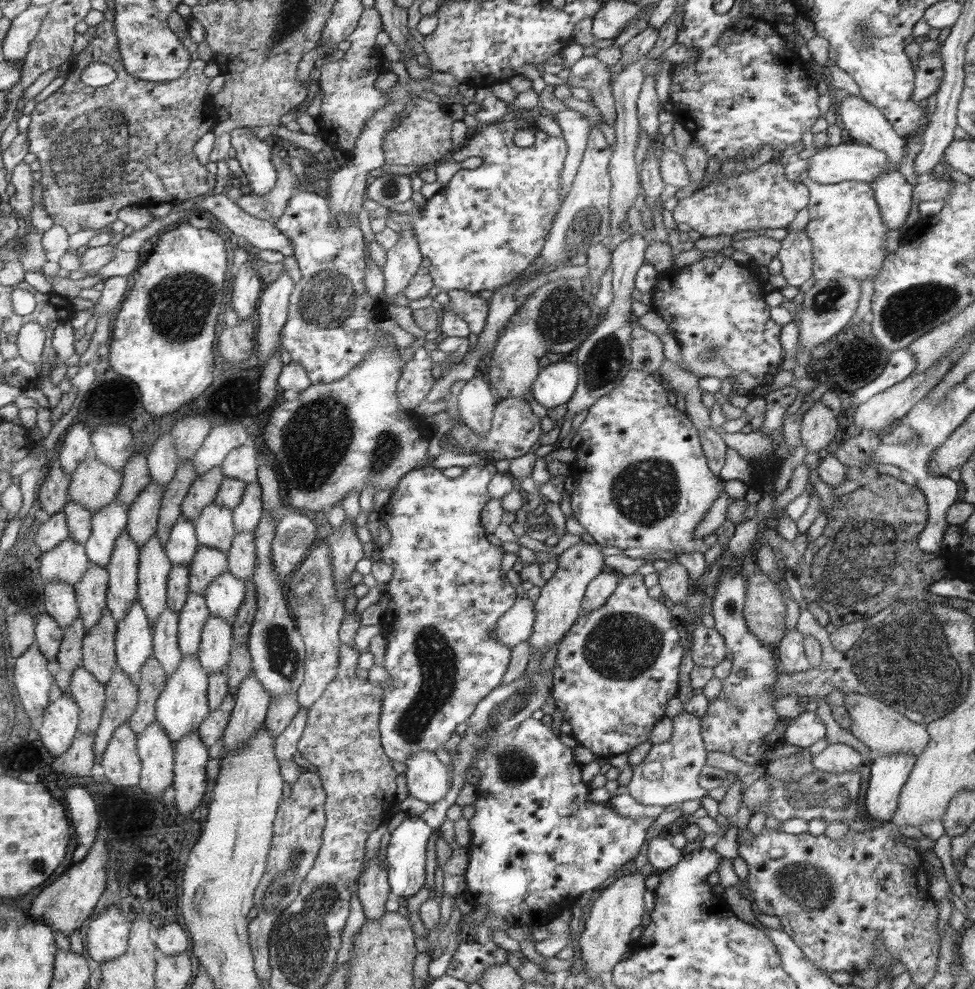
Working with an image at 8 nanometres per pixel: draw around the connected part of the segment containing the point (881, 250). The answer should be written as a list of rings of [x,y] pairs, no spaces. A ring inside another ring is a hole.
[[[804,176],[800,178],[799,184],[808,187],[810,192],[808,211],[811,218],[804,231],[813,242],[813,275],[816,281],[844,276],[850,276],[860,282],[866,279],[876,280],[876,275],[882,270],[882,262],[885,262],[887,250],[883,244],[887,242],[887,232],[890,230],[887,224],[882,222],[877,196],[874,195],[871,184],[850,181],[823,185]]]

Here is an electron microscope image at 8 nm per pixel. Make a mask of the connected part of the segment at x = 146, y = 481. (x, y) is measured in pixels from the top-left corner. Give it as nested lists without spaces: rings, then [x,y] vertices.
[[[133,454],[121,472],[124,480],[121,482],[120,493],[116,498],[124,506],[130,507],[135,498],[151,483],[147,467],[147,456]]]

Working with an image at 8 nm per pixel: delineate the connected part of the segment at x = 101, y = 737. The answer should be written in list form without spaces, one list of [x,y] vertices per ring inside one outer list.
[[[122,668],[114,671],[110,682],[106,683],[106,703],[102,713],[102,720],[95,730],[94,755],[100,763],[106,747],[112,738],[116,727],[122,726],[134,714],[138,704],[138,686],[135,679],[126,675]]]

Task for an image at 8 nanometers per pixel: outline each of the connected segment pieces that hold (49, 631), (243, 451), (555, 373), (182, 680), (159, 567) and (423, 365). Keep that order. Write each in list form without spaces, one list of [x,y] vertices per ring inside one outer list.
[[[43,610],[35,614],[35,636],[36,645],[42,655],[51,661],[56,660],[61,643],[64,641],[64,630]]]
[[[252,444],[242,445],[229,452],[221,469],[226,477],[250,484],[257,480],[259,461],[257,450]]]
[[[561,359],[542,368],[532,386],[532,401],[547,409],[566,404],[577,390],[579,370],[576,362]]]
[[[197,655],[182,656],[176,672],[166,676],[166,688],[156,703],[156,720],[174,744],[187,734],[197,732],[208,716],[208,678]]]
[[[155,534],[142,546],[139,561],[140,604],[146,610],[150,626],[168,608],[168,580],[173,562],[170,562]]]
[[[425,347],[418,348],[412,359],[405,362],[398,382],[398,396],[404,408],[412,410],[429,396],[434,386],[432,368],[434,364]]]

